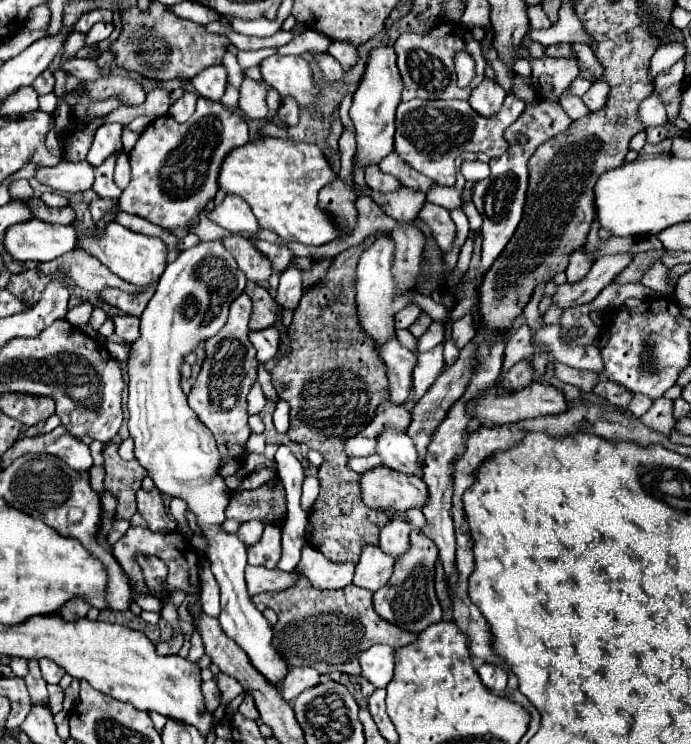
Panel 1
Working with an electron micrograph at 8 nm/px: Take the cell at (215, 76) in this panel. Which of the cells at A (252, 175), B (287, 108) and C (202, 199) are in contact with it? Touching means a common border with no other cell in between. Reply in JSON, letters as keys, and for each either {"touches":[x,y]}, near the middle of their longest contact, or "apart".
{"A":"apart","B":"apart","C":{"touches":[208,99]}}

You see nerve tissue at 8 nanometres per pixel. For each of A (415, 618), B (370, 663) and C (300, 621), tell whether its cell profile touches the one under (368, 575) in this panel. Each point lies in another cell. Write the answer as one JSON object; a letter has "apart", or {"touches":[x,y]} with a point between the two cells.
{"A":{"touches":[389,578]},"B":"apart","C":{"touches":[362,587]}}

